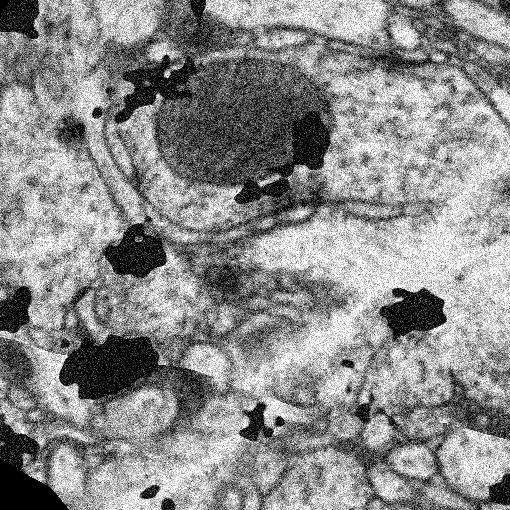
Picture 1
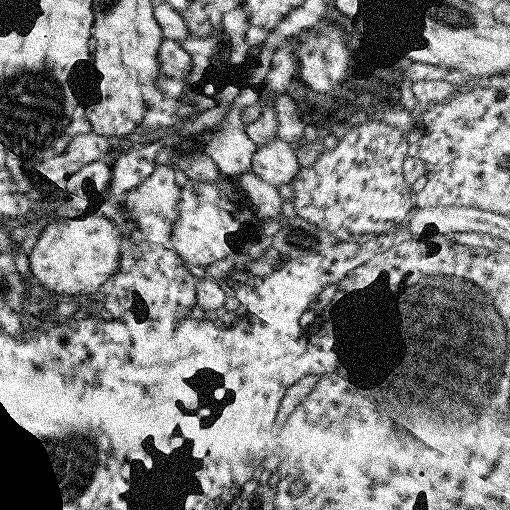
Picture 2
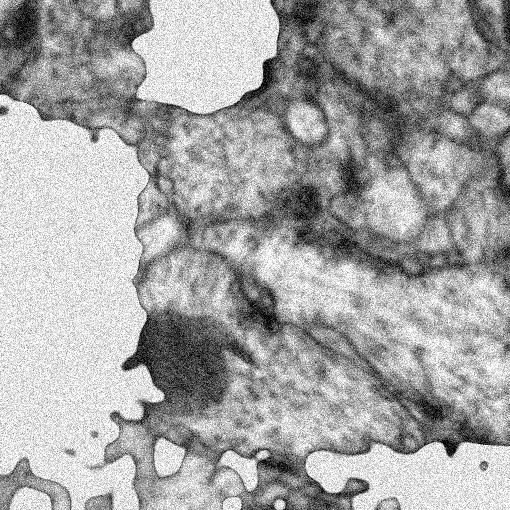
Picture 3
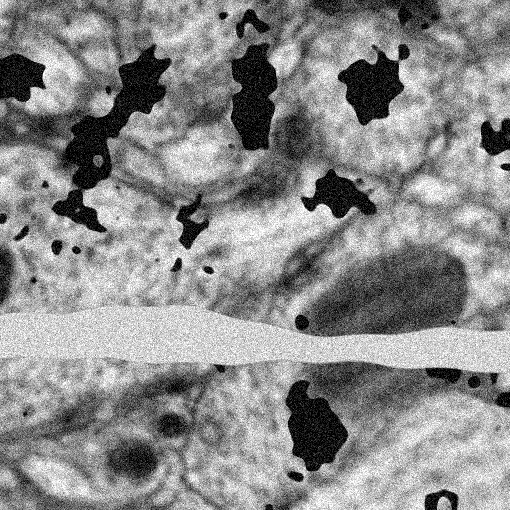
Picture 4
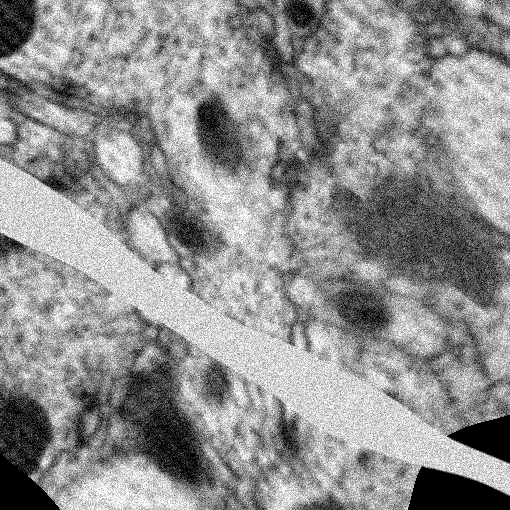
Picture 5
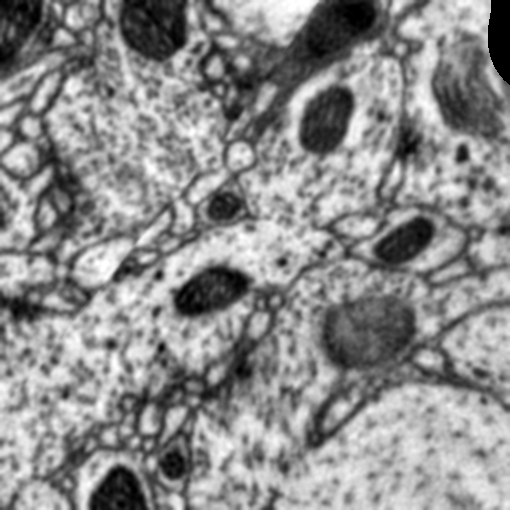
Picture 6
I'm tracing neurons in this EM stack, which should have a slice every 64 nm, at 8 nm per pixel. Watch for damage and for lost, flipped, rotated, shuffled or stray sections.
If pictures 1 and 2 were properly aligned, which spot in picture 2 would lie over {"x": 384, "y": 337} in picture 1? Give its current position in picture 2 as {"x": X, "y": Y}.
{"x": 207, "y": 297}

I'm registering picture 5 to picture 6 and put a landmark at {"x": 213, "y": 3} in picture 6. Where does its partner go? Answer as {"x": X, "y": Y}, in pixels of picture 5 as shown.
{"x": 57, "y": 481}

